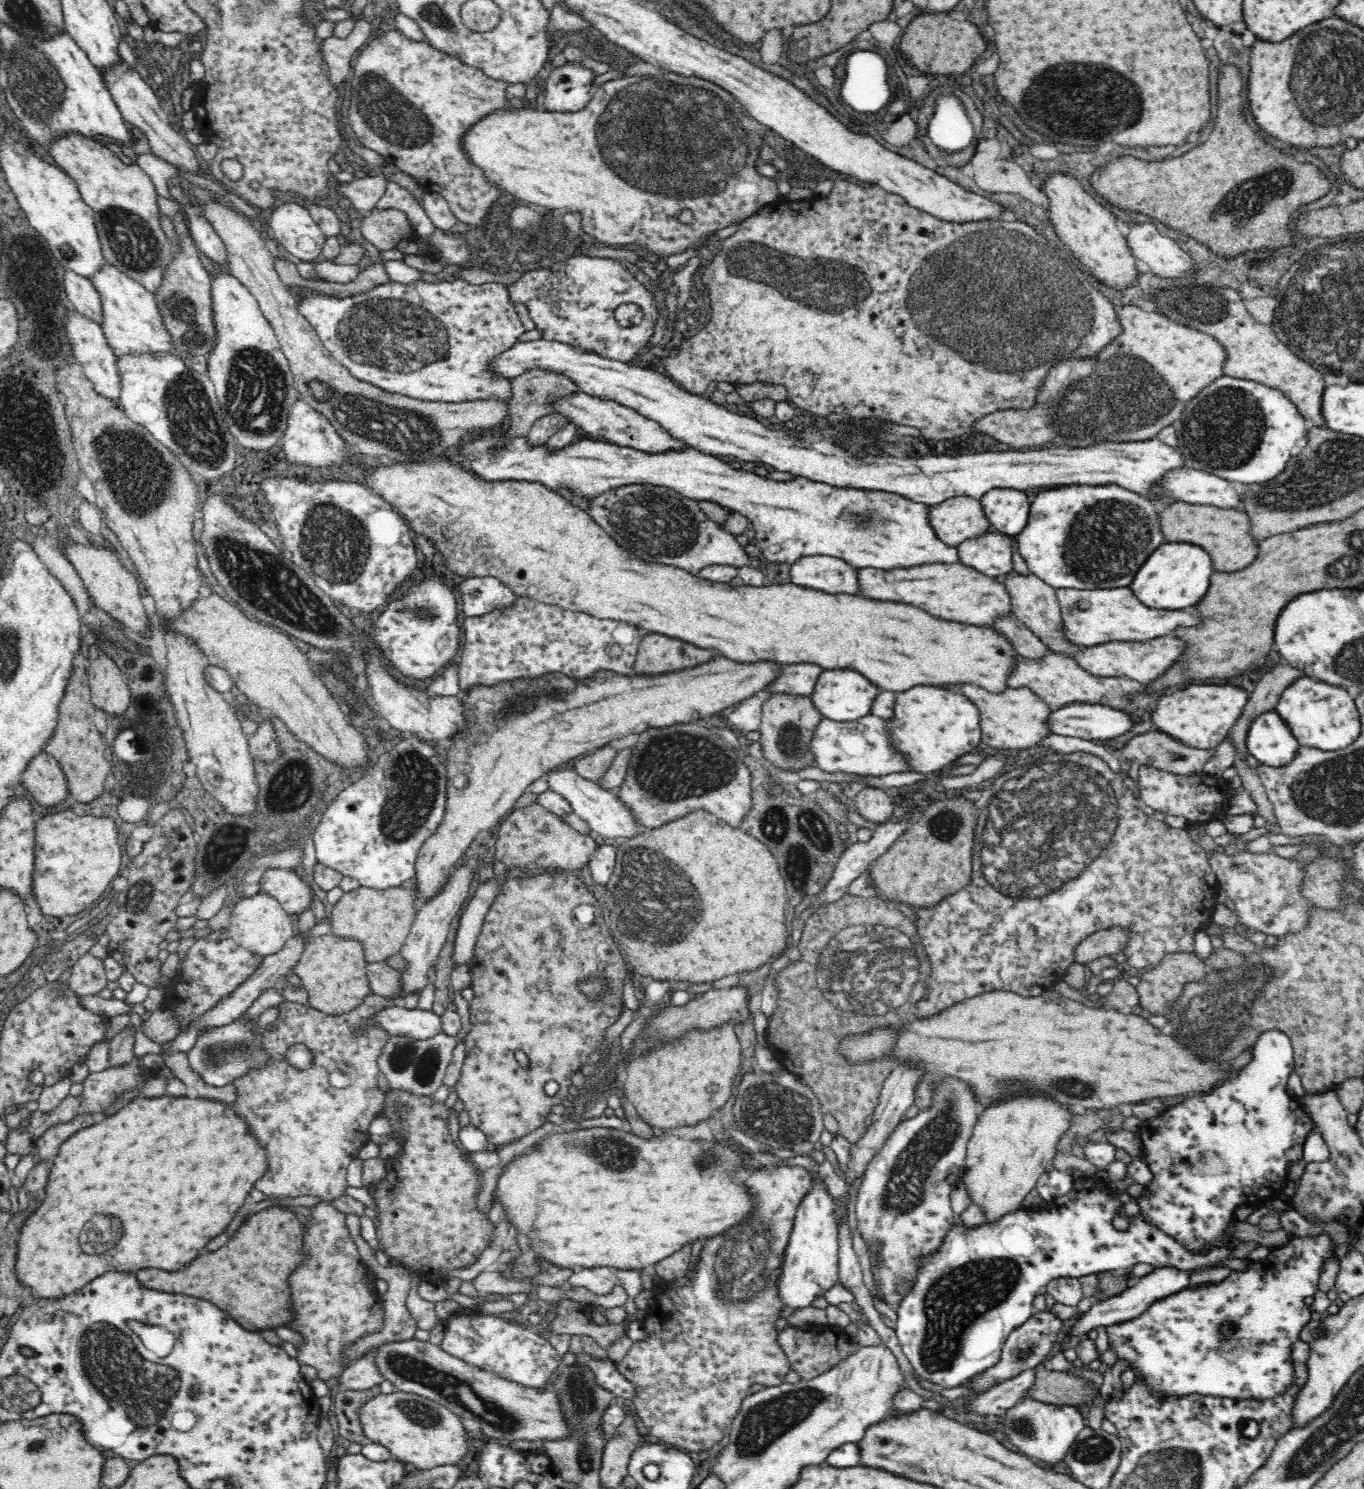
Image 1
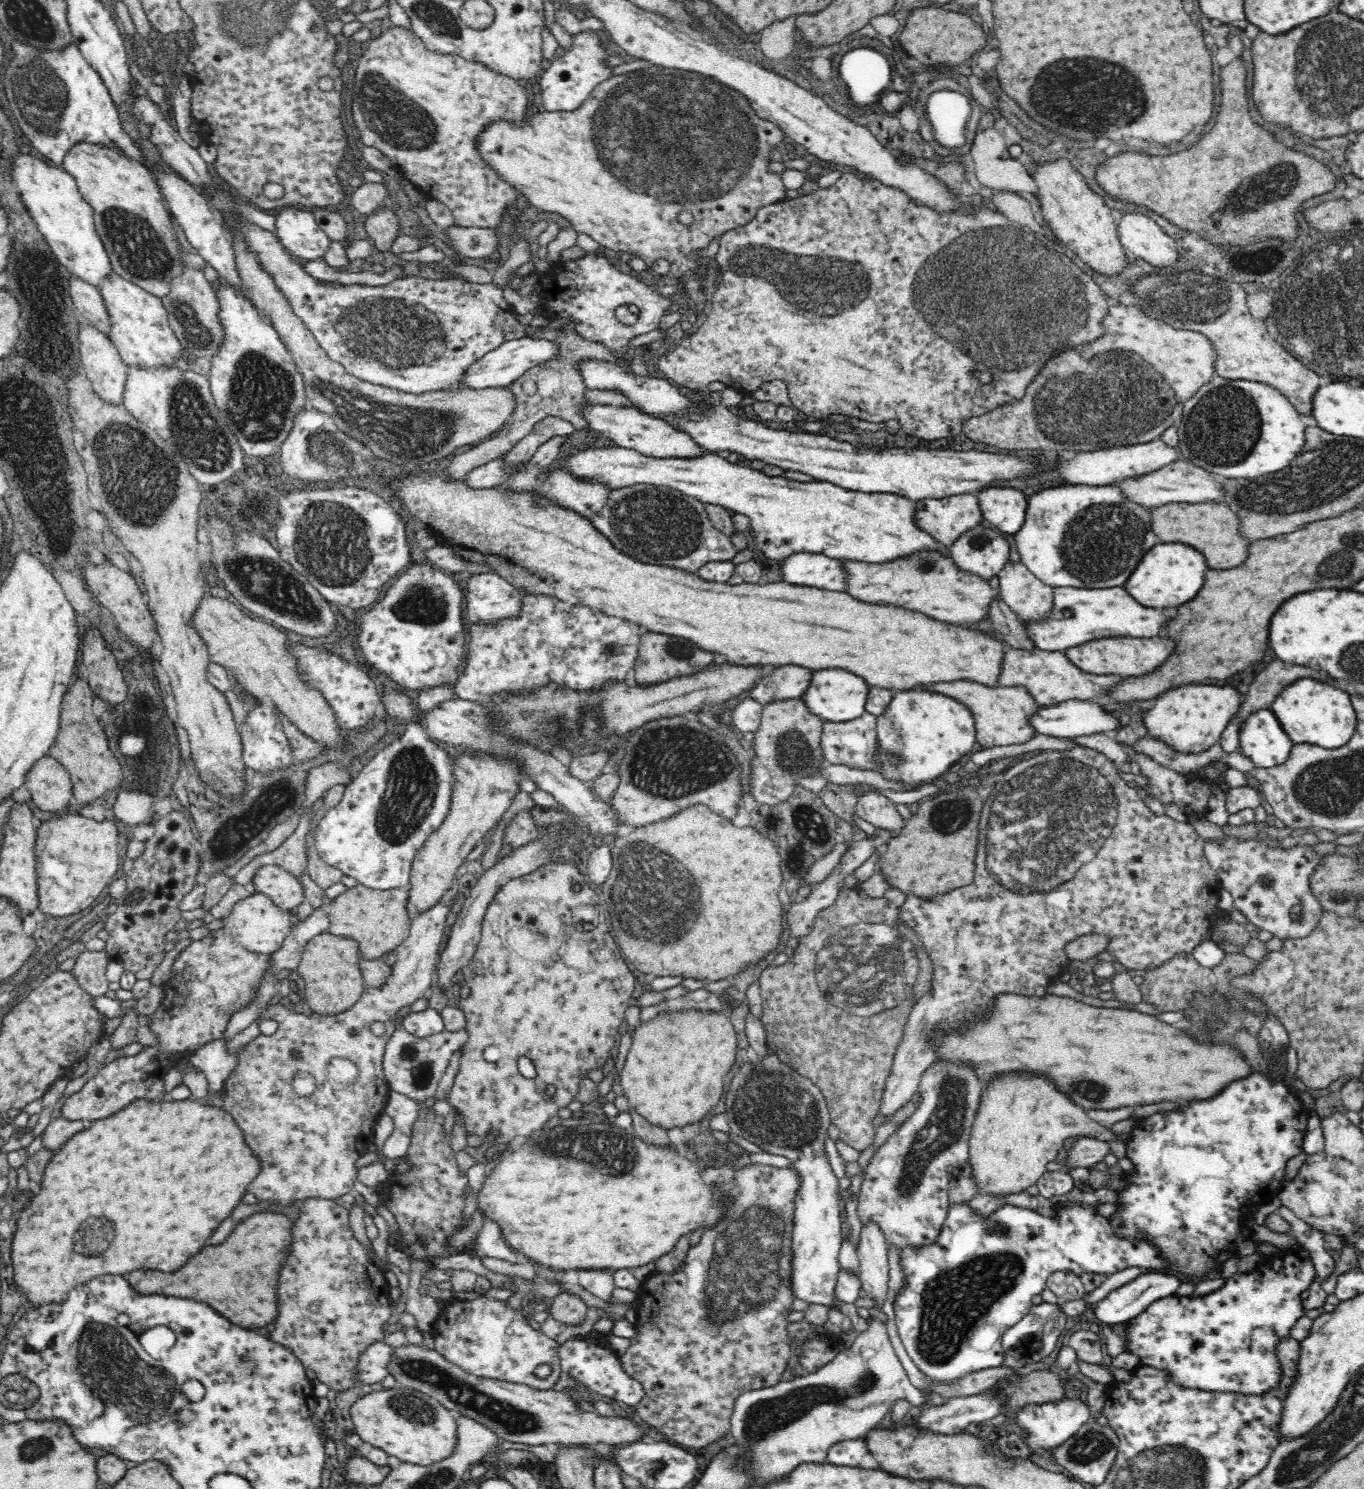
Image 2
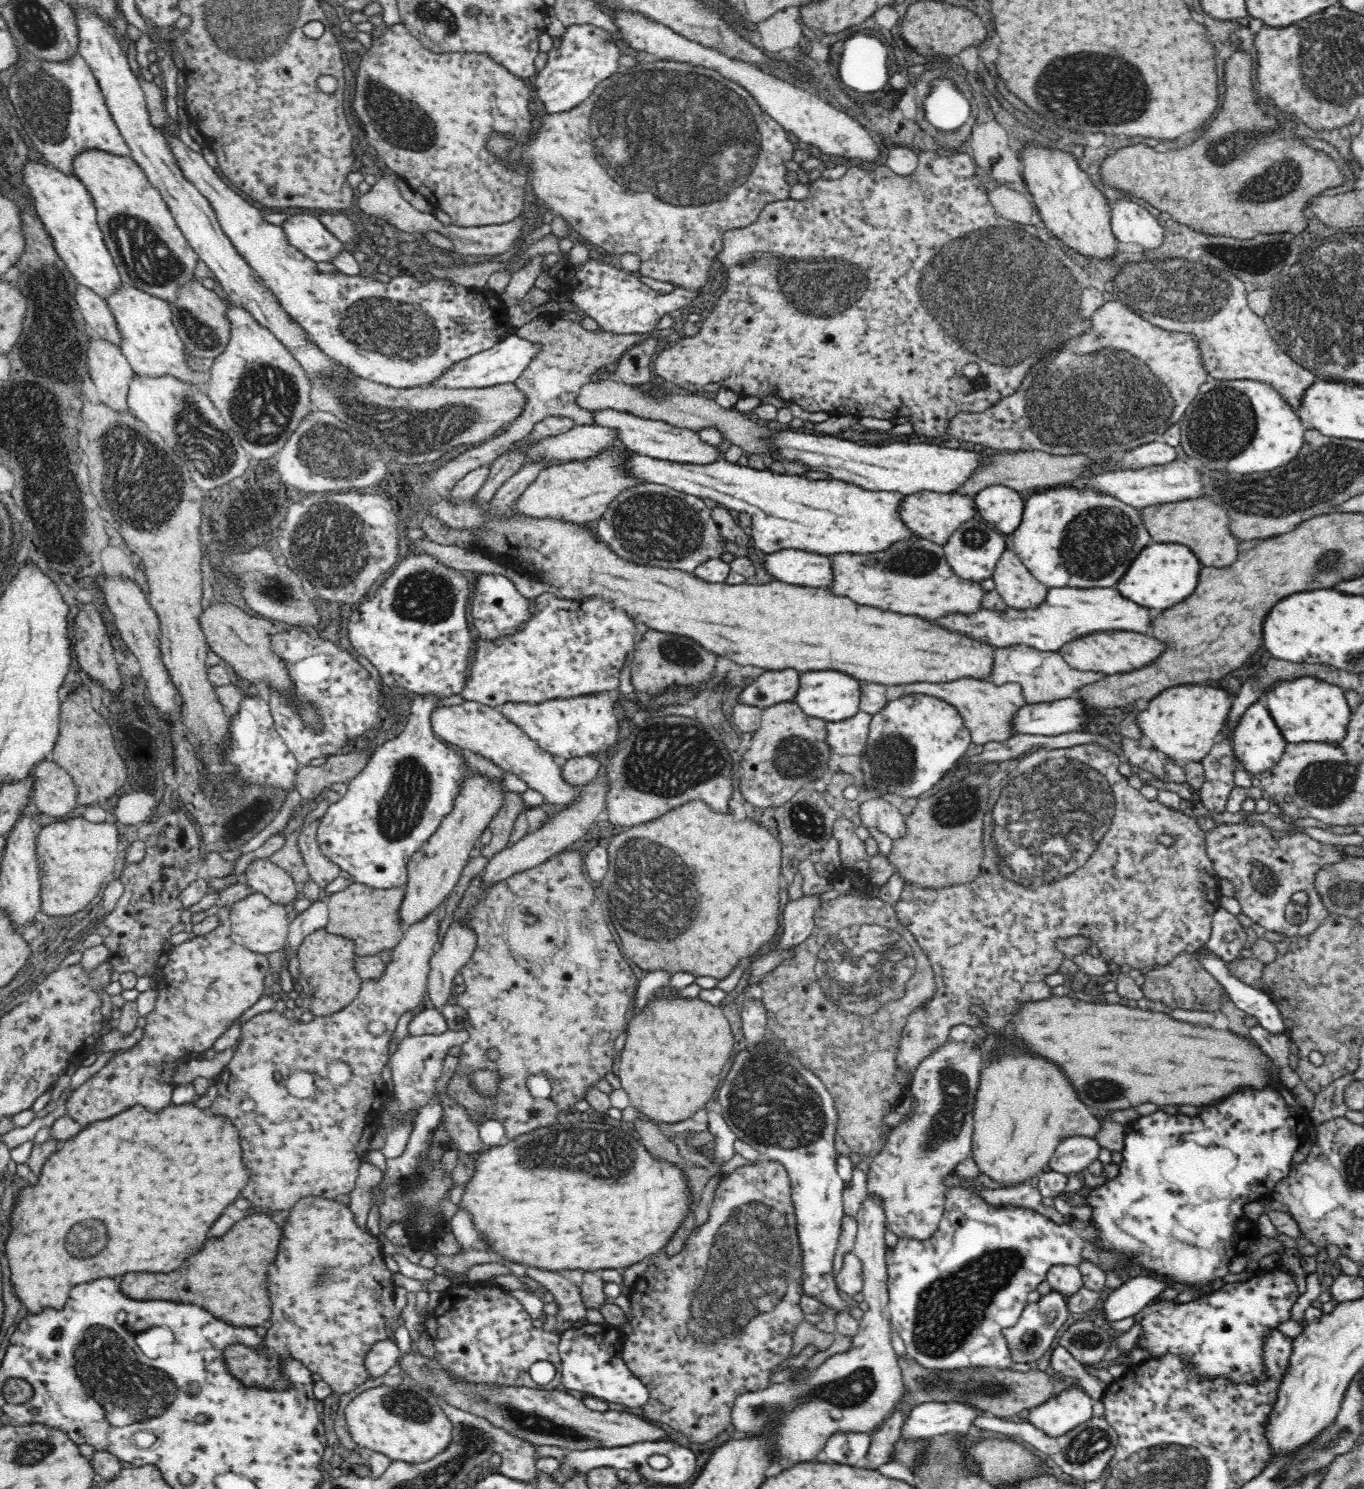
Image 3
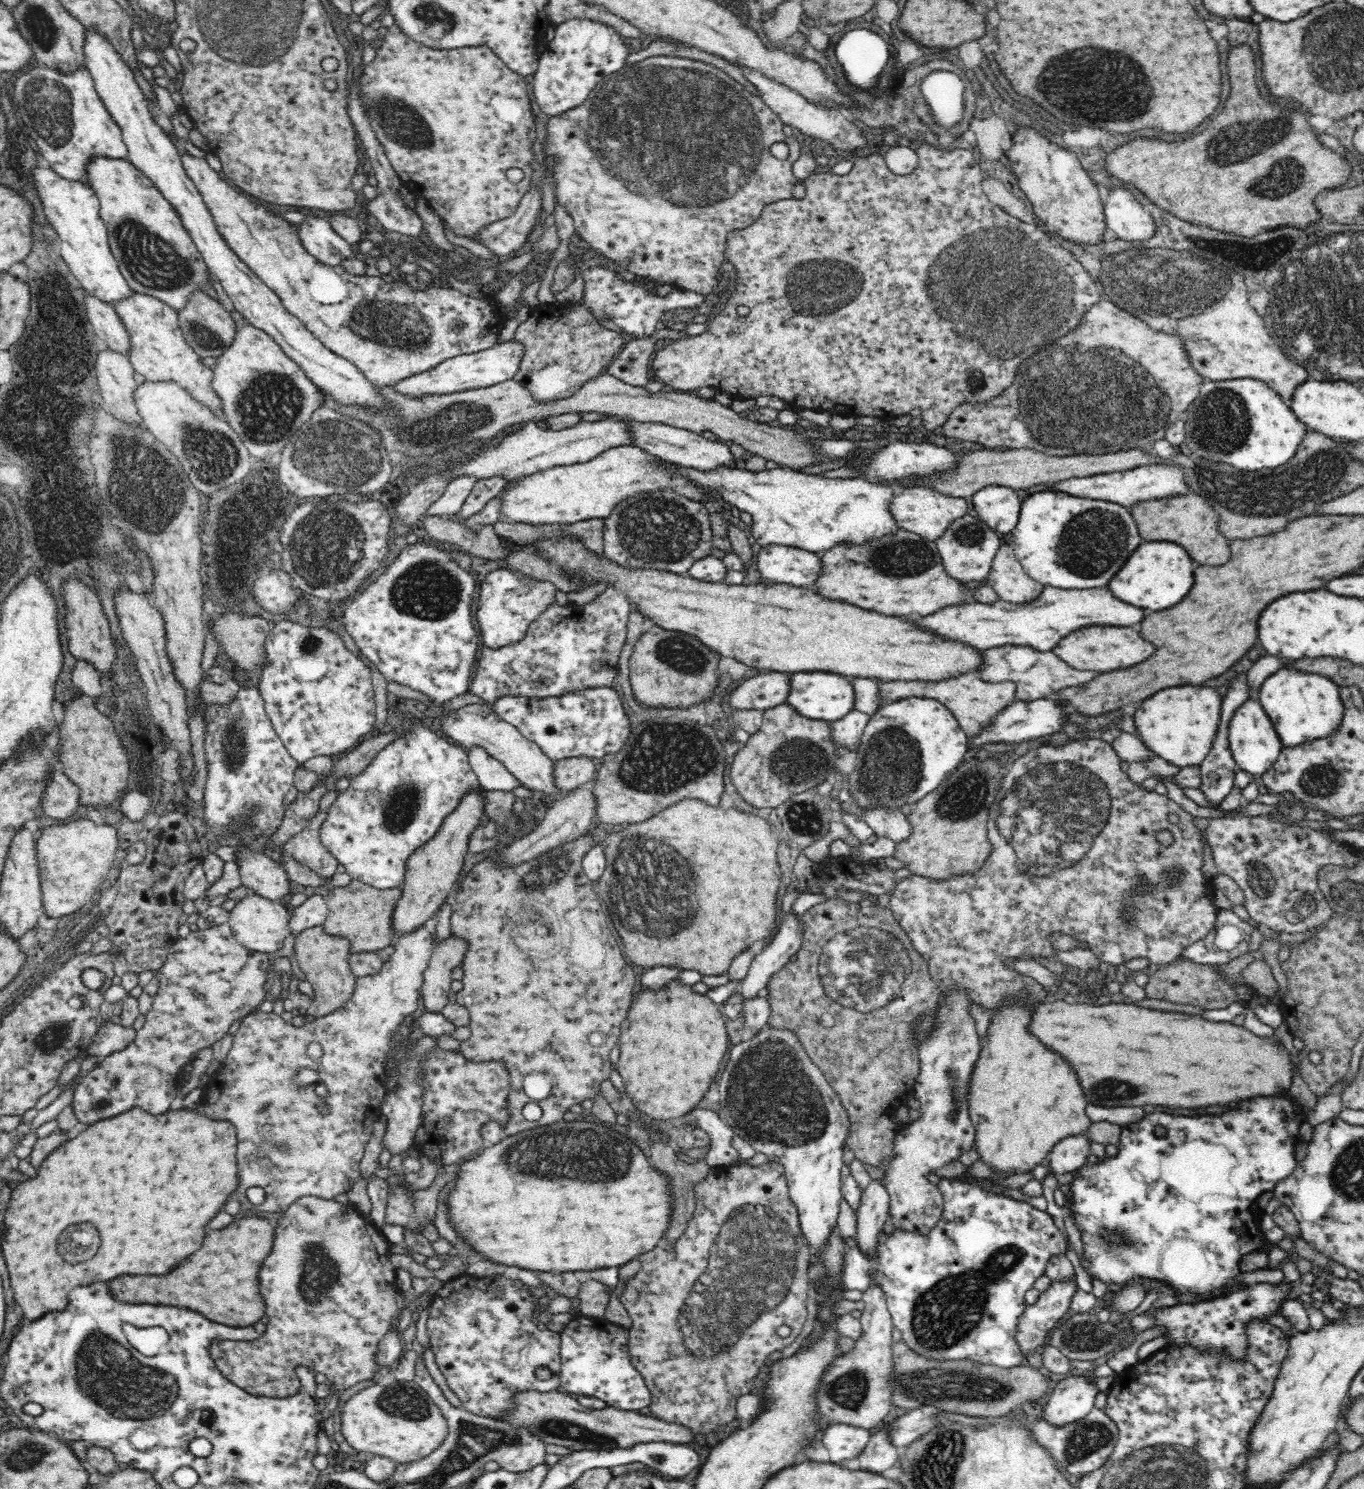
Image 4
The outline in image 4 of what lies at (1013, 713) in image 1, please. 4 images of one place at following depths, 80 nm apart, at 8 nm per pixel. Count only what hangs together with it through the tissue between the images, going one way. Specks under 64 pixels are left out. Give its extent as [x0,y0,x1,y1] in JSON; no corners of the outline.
[876,672,1015,739]

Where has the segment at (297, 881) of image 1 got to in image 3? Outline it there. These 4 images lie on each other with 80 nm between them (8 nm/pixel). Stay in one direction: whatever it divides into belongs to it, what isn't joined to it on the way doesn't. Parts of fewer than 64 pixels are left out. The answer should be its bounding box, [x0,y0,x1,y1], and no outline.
[245,858,300,905]

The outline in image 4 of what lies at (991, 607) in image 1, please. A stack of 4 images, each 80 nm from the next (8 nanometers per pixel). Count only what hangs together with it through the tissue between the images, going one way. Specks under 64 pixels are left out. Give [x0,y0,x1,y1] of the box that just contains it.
[810,527,971,616]

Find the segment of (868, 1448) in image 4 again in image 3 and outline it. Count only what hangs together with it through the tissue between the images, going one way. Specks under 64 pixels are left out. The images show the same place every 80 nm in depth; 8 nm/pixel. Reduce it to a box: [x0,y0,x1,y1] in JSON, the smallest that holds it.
[866,1410,903,1468]

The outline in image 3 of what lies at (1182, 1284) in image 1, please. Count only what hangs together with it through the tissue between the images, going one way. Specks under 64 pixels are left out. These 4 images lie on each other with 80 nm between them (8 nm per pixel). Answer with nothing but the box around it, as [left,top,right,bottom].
[1097,1277,1168,1321]

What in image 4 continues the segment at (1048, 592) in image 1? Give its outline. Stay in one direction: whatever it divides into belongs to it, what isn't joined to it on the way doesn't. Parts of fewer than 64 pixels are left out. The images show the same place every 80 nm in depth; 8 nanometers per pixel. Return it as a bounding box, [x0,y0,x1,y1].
[985,543,1045,604]

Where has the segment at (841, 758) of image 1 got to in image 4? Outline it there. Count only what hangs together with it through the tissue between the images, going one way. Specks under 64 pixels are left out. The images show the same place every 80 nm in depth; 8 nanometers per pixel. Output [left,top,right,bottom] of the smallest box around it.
[831,708,871,751]

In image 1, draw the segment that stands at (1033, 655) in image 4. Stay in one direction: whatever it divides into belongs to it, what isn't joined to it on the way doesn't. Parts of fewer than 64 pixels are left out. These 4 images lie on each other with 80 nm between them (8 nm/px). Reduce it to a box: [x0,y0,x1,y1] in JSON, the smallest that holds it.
[1006,650,1142,711]

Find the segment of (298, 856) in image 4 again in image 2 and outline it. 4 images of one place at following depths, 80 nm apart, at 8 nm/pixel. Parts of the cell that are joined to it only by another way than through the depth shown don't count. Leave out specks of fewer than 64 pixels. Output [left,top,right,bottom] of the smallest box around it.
[303,830,343,889]

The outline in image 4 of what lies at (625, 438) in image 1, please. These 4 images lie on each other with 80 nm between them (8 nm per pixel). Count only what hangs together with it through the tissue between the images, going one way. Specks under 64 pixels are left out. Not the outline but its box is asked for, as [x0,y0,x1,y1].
[630,421,740,472]

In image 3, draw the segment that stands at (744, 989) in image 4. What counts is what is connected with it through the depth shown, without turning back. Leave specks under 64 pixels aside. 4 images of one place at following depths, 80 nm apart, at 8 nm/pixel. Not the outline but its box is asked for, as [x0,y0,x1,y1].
[746,896,822,988]

